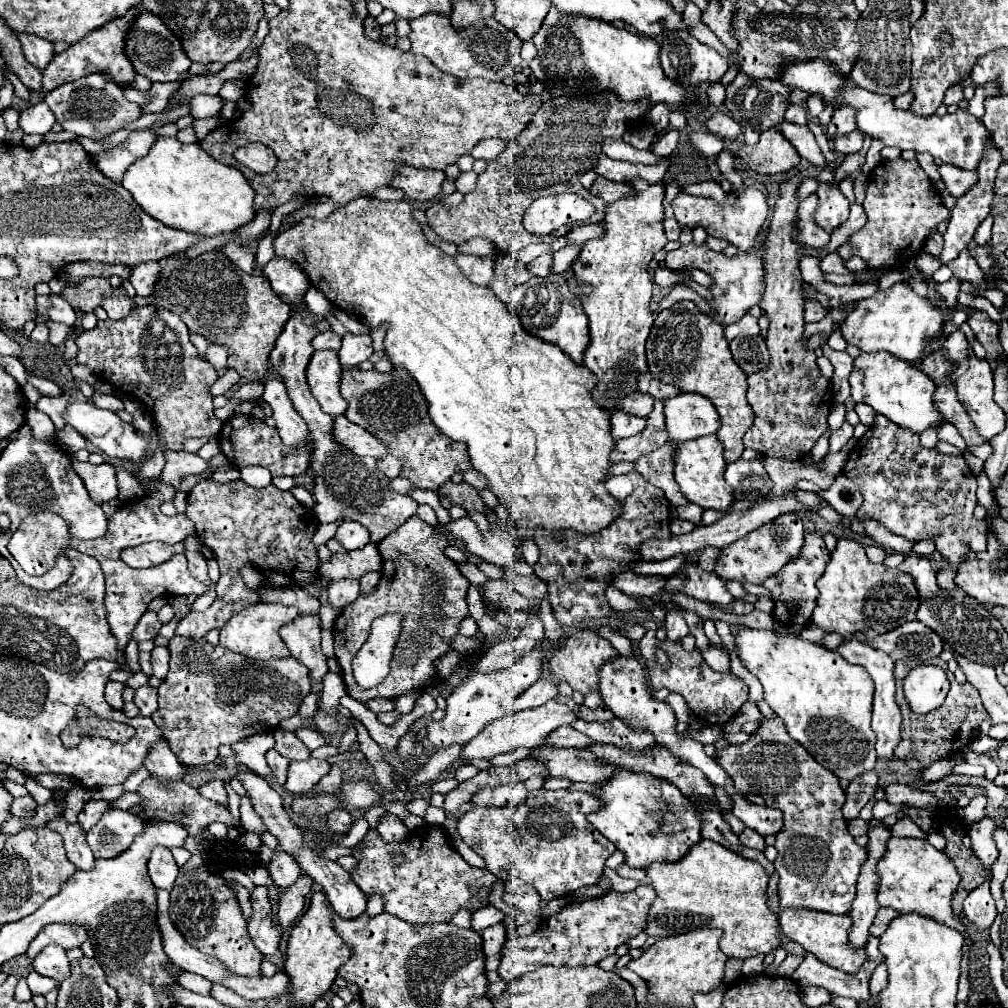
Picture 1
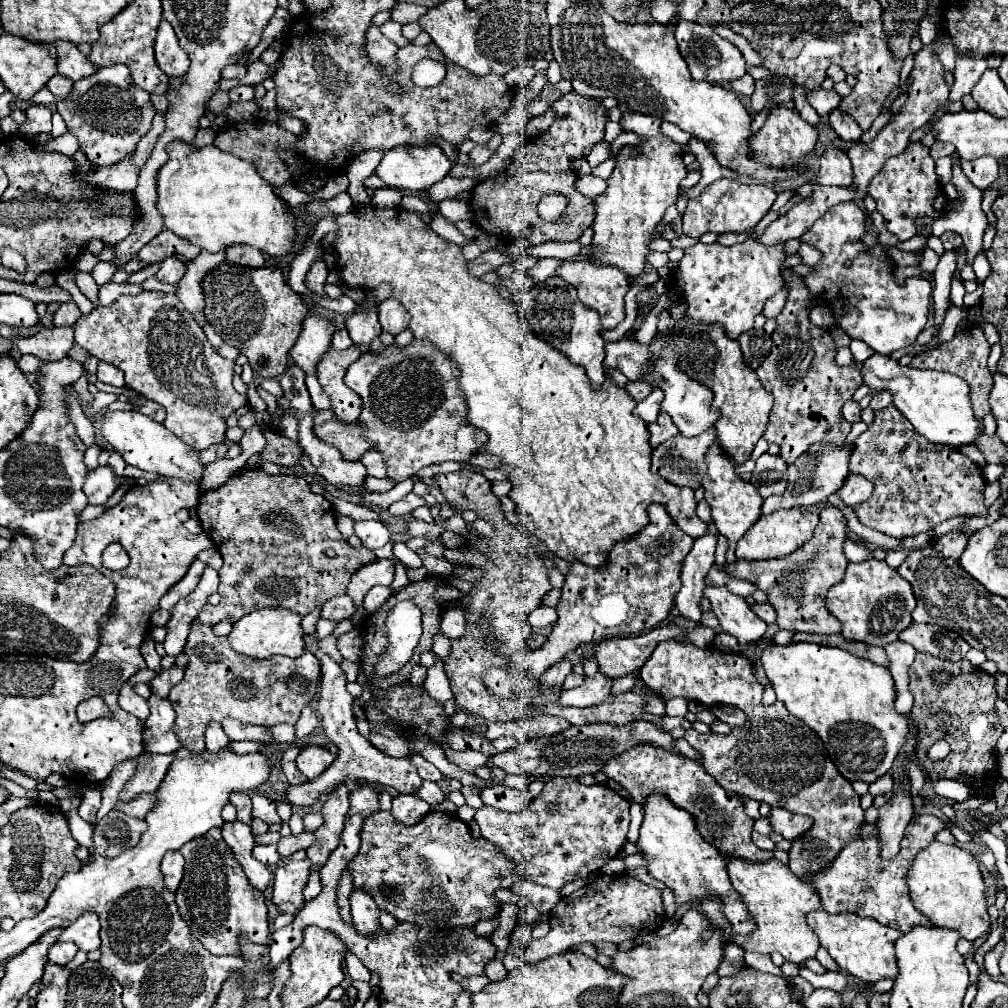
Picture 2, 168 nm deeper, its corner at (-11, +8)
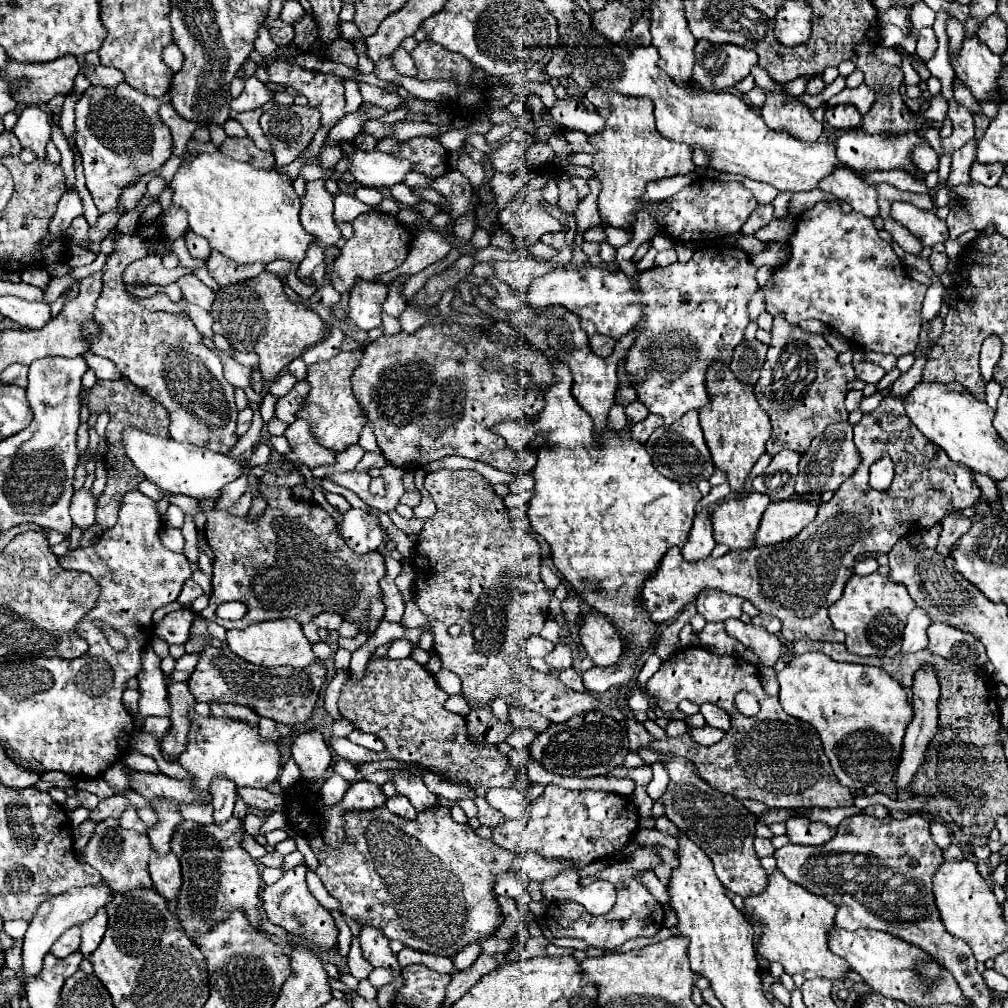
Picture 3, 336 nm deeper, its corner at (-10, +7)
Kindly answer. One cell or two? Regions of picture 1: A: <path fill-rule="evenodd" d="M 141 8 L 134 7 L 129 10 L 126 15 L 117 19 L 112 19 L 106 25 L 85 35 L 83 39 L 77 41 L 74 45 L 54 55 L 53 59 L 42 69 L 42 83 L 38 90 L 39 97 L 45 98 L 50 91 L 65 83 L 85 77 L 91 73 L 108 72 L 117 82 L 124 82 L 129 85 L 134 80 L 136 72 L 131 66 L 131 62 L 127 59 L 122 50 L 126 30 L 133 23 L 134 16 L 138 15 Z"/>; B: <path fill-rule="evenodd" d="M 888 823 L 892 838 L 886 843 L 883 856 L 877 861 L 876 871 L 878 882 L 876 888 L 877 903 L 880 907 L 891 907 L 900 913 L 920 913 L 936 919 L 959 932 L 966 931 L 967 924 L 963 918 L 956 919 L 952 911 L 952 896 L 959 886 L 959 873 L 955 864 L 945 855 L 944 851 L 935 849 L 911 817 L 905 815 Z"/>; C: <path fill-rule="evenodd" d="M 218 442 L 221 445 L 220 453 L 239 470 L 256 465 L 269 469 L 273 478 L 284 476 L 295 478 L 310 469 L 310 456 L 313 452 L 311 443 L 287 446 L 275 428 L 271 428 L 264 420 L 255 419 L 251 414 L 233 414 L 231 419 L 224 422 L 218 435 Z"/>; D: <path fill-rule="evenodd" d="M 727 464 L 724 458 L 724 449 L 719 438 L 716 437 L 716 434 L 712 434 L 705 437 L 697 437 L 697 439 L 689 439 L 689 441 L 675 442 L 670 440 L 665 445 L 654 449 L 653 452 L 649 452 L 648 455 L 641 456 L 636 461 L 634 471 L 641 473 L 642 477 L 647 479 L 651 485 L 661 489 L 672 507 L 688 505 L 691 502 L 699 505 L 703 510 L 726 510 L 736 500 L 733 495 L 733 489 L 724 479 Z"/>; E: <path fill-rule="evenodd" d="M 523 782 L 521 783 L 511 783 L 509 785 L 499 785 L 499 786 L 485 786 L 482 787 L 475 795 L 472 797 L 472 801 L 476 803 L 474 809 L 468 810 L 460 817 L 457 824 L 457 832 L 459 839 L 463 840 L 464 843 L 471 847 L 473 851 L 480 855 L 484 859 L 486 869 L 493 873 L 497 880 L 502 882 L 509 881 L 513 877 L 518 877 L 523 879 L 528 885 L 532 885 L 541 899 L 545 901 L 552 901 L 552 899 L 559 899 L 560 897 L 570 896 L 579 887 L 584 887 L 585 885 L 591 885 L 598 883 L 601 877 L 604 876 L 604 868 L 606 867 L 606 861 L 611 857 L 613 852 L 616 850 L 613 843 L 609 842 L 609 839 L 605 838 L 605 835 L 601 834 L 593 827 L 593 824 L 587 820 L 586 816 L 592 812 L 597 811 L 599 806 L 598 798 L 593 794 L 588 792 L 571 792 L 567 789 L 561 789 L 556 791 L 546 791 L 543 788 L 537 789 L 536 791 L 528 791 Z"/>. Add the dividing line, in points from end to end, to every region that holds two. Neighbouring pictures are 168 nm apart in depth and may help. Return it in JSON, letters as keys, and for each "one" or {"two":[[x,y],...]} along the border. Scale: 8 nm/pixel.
{"A":"one","B":{"two":[[892,836],[911,836],[925,839]]},"C":"one","D":{"two":[[670,441],[675,447],[672,454],[673,477],[680,491],[689,502]]},"E":{"two":[[530,791],[522,802],[515,805],[476,806]]}}

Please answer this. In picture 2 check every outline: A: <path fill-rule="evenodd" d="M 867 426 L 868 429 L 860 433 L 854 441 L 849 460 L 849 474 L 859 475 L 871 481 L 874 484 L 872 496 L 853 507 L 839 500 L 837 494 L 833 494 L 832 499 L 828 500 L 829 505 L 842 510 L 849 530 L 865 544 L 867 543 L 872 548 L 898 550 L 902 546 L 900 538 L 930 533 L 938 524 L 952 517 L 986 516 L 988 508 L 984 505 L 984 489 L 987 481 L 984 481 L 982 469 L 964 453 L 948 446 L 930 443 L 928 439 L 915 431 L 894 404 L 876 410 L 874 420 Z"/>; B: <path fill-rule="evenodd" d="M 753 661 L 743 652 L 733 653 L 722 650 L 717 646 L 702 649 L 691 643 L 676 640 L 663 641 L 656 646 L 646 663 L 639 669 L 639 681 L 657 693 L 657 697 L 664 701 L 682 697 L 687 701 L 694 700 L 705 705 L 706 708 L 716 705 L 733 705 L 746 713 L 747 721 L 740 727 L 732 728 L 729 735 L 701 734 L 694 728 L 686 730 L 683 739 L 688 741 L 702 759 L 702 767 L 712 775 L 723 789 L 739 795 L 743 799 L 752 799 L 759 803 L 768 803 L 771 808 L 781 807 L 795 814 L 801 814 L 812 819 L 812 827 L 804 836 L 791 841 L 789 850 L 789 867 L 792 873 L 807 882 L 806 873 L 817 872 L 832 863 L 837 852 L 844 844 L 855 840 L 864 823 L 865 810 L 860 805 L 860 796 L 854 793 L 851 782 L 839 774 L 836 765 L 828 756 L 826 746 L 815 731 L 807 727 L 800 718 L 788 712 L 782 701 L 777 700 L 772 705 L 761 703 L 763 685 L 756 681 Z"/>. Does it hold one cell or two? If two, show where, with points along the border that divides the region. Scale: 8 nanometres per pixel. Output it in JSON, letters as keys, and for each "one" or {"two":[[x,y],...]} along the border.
{"A":{"two":[[853,507],[853,513],[863,524],[899,538]]},"B":"one"}

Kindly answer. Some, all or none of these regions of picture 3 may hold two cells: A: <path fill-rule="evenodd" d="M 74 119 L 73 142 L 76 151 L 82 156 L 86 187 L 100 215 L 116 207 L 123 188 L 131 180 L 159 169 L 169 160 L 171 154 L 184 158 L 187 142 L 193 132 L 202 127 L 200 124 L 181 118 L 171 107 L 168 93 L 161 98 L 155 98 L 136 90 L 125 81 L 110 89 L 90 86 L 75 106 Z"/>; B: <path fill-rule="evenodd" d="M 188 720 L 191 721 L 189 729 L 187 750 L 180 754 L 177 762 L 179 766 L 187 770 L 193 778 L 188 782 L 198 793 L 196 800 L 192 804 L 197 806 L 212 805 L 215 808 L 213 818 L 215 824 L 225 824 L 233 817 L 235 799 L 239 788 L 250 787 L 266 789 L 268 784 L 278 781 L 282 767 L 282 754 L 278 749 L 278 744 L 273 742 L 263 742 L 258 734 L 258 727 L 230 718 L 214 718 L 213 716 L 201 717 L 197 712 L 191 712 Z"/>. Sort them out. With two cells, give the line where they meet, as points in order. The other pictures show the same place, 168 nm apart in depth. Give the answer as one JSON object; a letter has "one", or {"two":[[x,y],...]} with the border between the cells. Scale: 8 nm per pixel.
{"A":{"two":[[169,103],[164,102],[158,108],[157,113],[170,131],[173,153]]},"B":{"two":[[238,788],[230,779],[218,776],[210,784],[212,804]]}}

